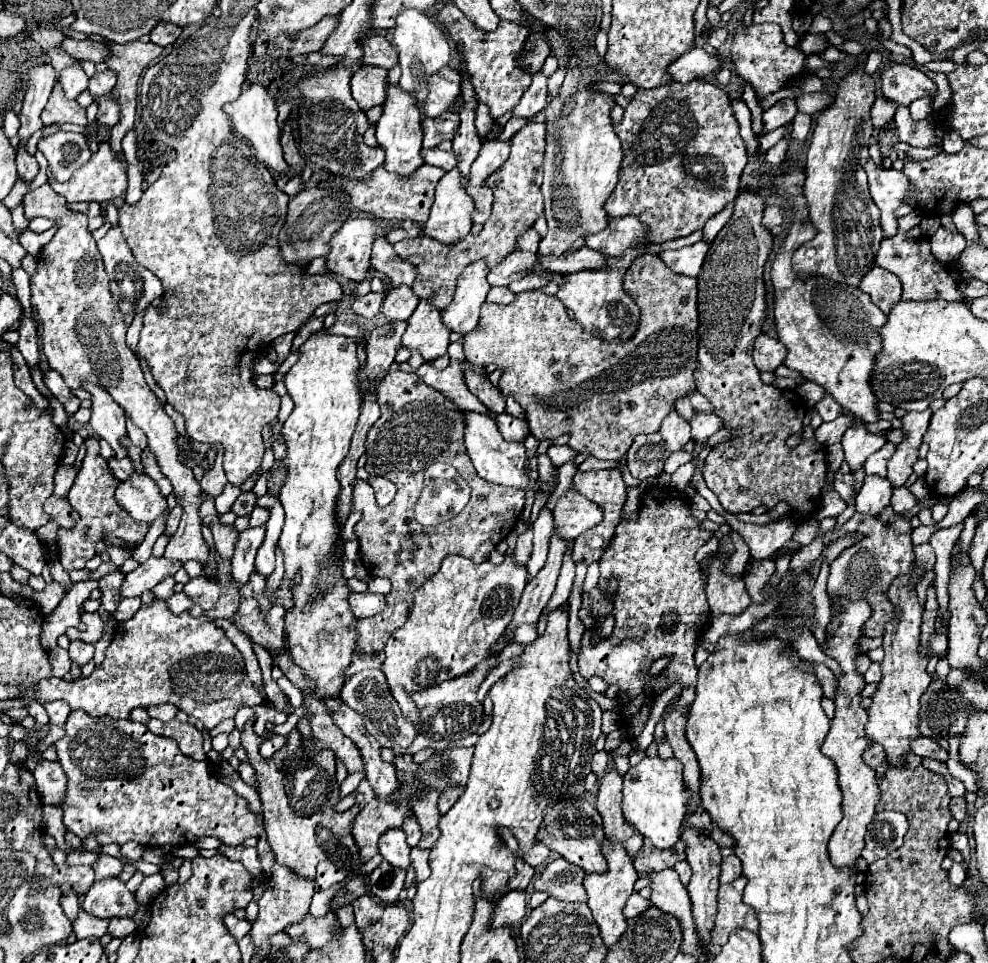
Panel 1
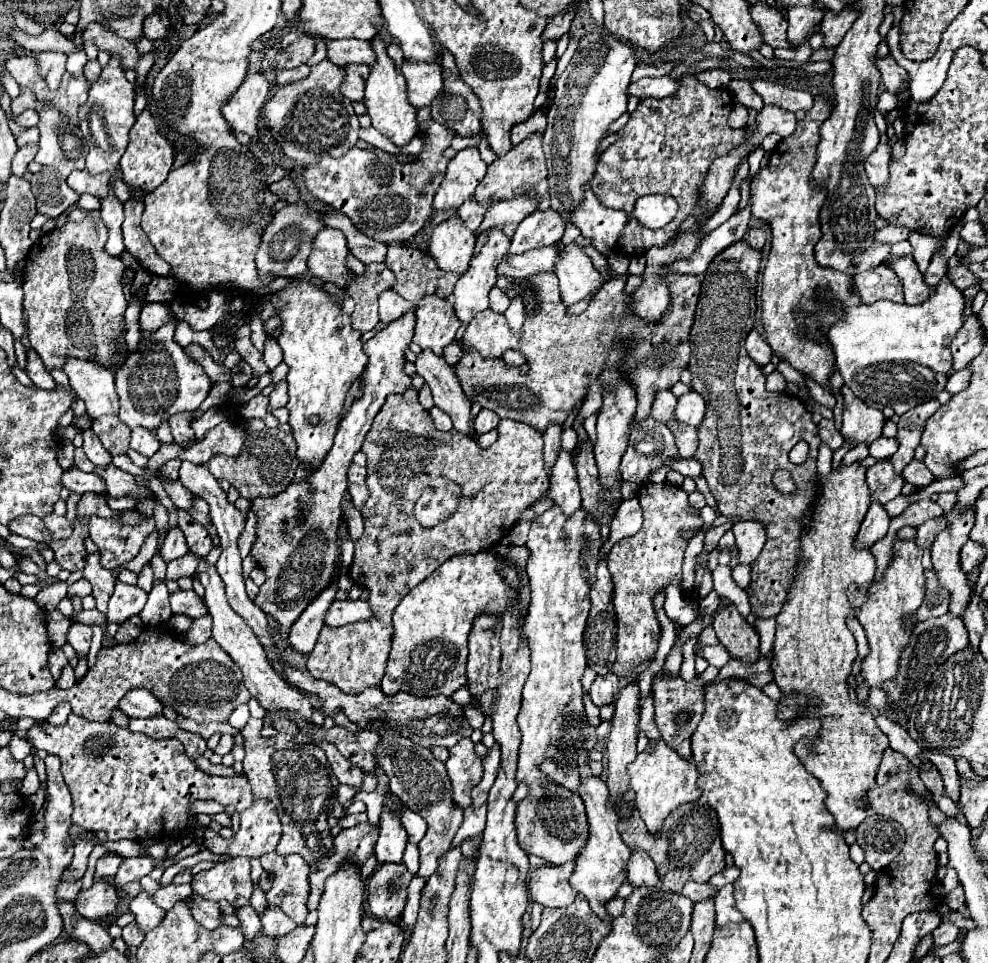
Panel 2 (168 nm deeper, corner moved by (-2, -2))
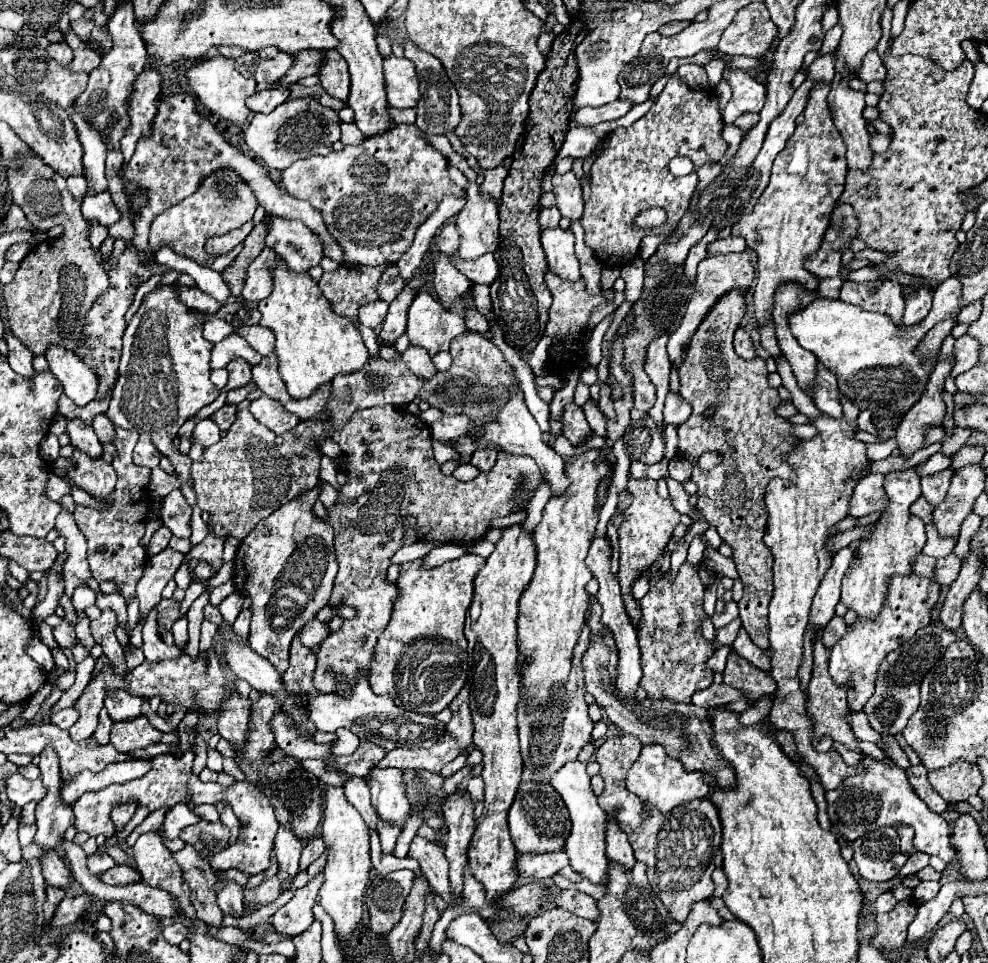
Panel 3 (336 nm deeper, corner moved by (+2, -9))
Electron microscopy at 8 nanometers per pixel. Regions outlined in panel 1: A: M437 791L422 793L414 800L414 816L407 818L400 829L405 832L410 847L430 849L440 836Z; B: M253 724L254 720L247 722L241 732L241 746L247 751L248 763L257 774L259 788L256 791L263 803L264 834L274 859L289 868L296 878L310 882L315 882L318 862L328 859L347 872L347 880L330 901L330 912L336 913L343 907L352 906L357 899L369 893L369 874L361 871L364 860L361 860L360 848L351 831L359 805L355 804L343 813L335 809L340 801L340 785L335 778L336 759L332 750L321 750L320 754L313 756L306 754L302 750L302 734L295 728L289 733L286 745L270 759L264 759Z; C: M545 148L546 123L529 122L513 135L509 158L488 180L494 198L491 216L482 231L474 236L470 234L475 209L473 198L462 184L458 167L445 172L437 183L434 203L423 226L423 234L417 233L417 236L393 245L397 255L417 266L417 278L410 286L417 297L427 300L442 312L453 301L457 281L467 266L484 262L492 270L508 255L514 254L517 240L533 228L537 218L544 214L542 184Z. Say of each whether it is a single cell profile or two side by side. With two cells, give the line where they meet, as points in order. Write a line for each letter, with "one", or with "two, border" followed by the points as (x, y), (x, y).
A: two, border (414, 815), (421, 830), (418, 845)
B: one
C: two, border (423, 233), (446, 243), (452, 243), (469, 234)

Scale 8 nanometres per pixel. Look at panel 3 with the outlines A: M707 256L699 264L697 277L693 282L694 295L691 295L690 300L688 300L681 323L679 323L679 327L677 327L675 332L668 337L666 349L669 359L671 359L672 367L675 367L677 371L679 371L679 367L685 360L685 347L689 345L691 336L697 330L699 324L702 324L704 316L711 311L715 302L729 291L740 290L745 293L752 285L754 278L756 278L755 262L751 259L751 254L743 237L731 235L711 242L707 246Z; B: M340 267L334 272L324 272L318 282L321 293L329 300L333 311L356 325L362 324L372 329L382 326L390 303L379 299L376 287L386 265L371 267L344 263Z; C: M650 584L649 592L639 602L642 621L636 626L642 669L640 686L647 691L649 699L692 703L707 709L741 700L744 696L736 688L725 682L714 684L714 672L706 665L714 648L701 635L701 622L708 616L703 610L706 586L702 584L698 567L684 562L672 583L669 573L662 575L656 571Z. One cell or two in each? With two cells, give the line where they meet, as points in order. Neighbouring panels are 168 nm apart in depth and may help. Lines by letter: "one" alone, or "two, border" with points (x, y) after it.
A: two, border (747, 249), (727, 252), (708, 256)
B: two, border (378, 299), (365, 303), (358, 310), (358, 324)
C: two, border (712, 683), (698, 690), (691, 697), (691, 702)

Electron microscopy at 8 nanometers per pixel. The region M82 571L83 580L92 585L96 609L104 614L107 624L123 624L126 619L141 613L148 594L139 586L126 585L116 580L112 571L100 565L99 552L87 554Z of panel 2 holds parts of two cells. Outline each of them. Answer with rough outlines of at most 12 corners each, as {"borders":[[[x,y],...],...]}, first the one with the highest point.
{"borders":[[[99,552],[87,554],[83,580],[92,585],[96,609],[105,614],[116,584],[100,565]],[[117,579],[104,620],[123,624],[141,613],[148,594]]]}

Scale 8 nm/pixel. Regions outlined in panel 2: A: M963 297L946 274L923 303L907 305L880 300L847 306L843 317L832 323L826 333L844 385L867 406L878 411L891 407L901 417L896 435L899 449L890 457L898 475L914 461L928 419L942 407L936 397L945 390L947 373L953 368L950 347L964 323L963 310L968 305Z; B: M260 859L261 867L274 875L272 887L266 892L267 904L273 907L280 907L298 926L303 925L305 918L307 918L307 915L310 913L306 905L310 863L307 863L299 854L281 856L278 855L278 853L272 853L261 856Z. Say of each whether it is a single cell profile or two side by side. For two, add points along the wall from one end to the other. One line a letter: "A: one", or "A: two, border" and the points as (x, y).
A: two, border (935, 399), (931, 398), (923, 401), (899, 415)
B: one

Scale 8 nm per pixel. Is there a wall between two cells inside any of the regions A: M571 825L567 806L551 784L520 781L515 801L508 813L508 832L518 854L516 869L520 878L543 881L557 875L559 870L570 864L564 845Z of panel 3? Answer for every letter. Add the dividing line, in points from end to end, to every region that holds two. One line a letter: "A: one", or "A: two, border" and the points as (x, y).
A: two, border (563, 849), (541, 853), (528, 852), (518, 855)

